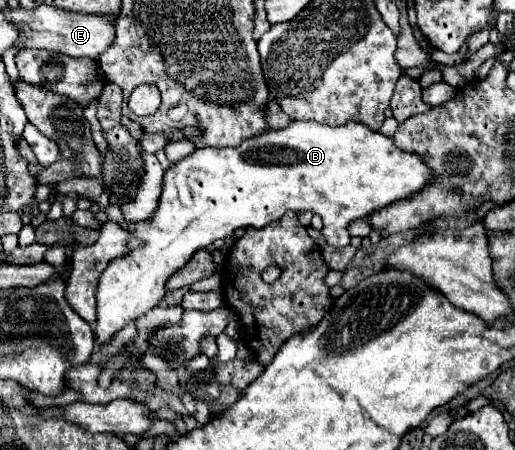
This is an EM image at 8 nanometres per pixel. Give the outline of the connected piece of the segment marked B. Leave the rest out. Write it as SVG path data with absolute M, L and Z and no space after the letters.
M296 120L284 130L268 130L236 148L200 148L166 170L164 192L160 196L160 208L156 210L156 216L152 216L152 220L146 224L124 224L136 238L144 240L146 246L130 250L128 254L112 260L112 264L102 272L96 296L98 322L94 334L98 342L106 342L130 320L154 308L166 294L164 282L168 280L168 276L182 268L192 252L206 248L214 240L232 236L236 228L264 228L266 224L284 216L286 210L312 210L314 214L322 216L322 236L326 244L346 246L350 244L348 222L356 218L366 218L376 210L390 206L392 202L410 198L422 192L434 180L436 176L432 168L422 160L422 156L400 150L392 138L374 132L366 124L358 122L332 128L326 124Z

